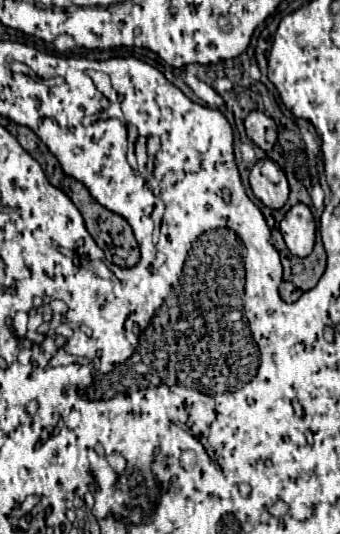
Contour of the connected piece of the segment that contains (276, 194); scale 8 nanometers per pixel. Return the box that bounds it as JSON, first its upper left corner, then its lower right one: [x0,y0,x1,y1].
[250,163,288,209]

